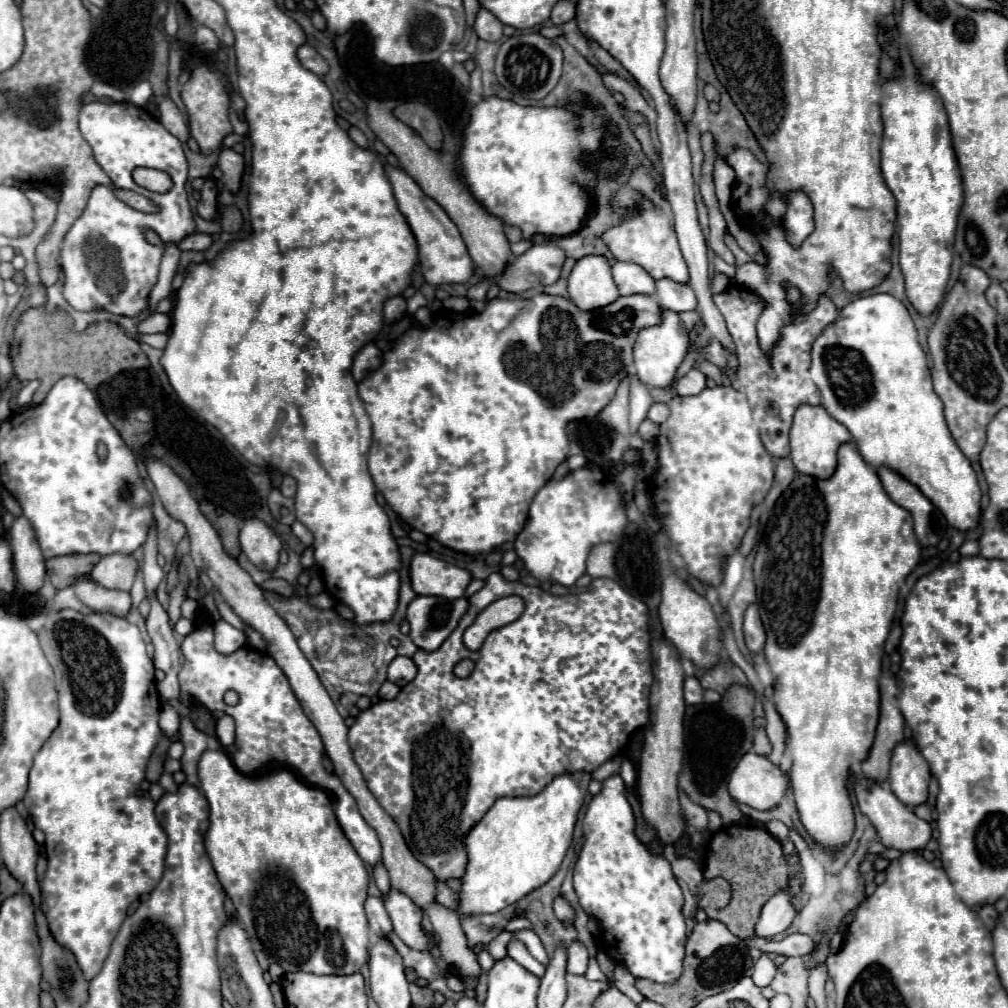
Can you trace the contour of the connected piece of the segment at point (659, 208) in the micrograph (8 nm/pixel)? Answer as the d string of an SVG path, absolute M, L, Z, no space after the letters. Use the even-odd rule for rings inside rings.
M639 165L639 167L633 169L629 181L625 185L621 185L611 195L611 203L615 207L615 213L621 219L619 219L617 225L609 227L601 235L601 239L609 247L613 257L617 261L633 261L633 263L641 265L653 279L669 277L673 281L687 283L689 281L689 271L687 271L687 263L685 263L685 259L681 255L677 235L673 231L671 205L659 193L659 189L655 185L655 179L653 179L653 175L649 173L649 169L645 165ZM633 203L637 203L637 213L631 215L631 217L625 217L625 209L633 207Z

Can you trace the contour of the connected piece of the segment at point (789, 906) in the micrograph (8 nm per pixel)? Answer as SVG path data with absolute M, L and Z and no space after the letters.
M789 865L789 881L783 889L779 889L763 907L761 917L755 925L755 931L759 937L773 937L781 931L785 931L791 921L797 915L797 907L791 899L791 881L797 875L797 869Z

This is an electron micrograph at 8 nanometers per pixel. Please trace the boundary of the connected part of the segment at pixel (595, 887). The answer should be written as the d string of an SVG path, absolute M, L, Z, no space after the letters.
M619 775L603 781L603 789L587 807L583 819L585 845L577 857L573 883L581 907L593 915L603 931L605 951L629 969L633 977L645 977L659 983L671 983L681 973L685 953L685 917L681 915L683 893L673 877L671 865L661 855L651 855L635 837L635 817L625 797L625 785Z

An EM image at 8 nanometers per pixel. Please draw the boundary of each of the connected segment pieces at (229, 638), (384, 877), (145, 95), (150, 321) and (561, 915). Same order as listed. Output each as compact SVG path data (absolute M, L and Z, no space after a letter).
M217 621L213 625L213 631L215 631L215 649L223 655L229 655L229 653L235 653L237 649L245 647L247 645L247 637L241 629L235 629L231 627L227 621Z
M377 863L377 865L373 867L373 877L375 877L375 883L377 883L379 891L385 895L391 885L389 885L389 875L387 875L387 869L383 867L383 863Z
M139 81L135 87L133 87L133 95L131 95L131 103L133 105L139 105L139 107L143 107L147 101L149 101L149 97L153 95L153 91L151 91L151 85L149 85L149 81Z
M153 313L139 323L141 333L167 333L169 327L171 327L171 319L165 313Z
M557 897L553 903L555 909L555 917L565 923L565 925L573 925L575 923L575 909L569 905L569 901L565 897Z

